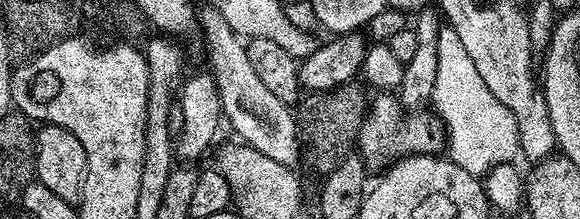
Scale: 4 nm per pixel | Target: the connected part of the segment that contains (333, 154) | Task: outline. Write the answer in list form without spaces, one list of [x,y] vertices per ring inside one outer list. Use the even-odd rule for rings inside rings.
[[[350,82],[325,92],[308,93],[296,103],[295,124],[302,129],[299,145],[304,165],[321,173],[321,176],[327,176],[338,168],[358,145],[360,128],[369,107],[369,96],[365,94],[366,87],[357,83]]]

